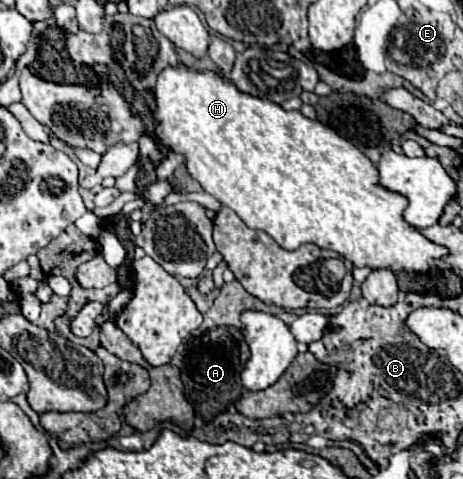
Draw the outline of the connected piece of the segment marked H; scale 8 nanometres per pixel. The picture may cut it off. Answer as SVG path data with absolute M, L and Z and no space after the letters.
M178 64L178 66L166 66L156 80L154 86L154 96L156 96L156 108L154 108L154 122L156 122L156 138L162 142L164 148L182 154L186 160L186 170L188 174L200 182L200 186L212 194L220 204L230 206L244 222L248 228L256 228L256 230L264 230L266 234L270 234L282 248L286 250L296 250L300 244L308 244L314 242L320 248L328 248L334 250L338 254L342 254L346 260L350 260L354 266L368 266L368 268L392 268L394 272L400 270L408 270L408 272L422 272L428 274L430 272L430 260L432 258L440 258L446 254L446 248L426 240L416 228L412 228L410 224L406 224L402 220L402 210L406 208L406 198L402 198L400 194L390 194L388 190L382 190L382 186L378 186L378 170L376 166L346 138L338 136L334 130L330 130L330 126L318 122L318 120L310 120L306 118L302 112L292 110L286 112L280 104L266 100L266 98L256 98L252 94L240 92L236 88L236 84L232 80L224 80L222 76L218 76L216 72L210 70L202 70L198 72L192 66L186 64Z

